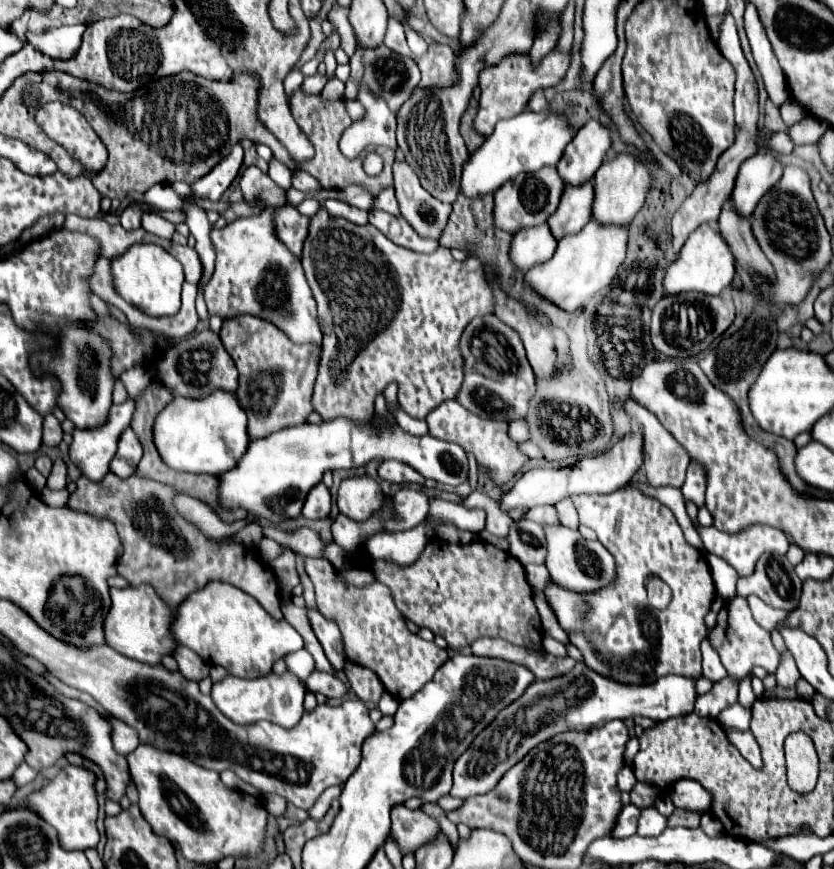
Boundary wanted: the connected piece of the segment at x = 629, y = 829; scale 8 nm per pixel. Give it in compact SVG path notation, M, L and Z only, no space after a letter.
M628 803L628 805L622 809L622 813L620 813L620 817L618 817L618 821L616 821L616 827L612 829L610 837L622 839L622 837L634 835L634 833L636 833L636 827L638 827L640 813L642 813L640 807L636 807L634 803Z

